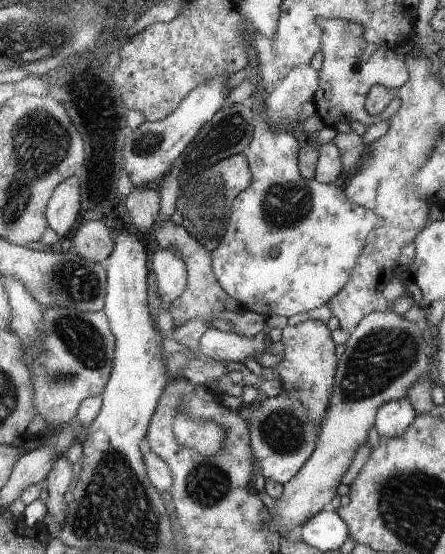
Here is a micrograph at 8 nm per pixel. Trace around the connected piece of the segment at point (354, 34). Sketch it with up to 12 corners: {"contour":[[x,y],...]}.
{"contour":[[321,20],[323,59],[312,103],[323,124],[389,120],[365,111],[375,84],[394,89],[402,58],[365,42],[351,20]]}

